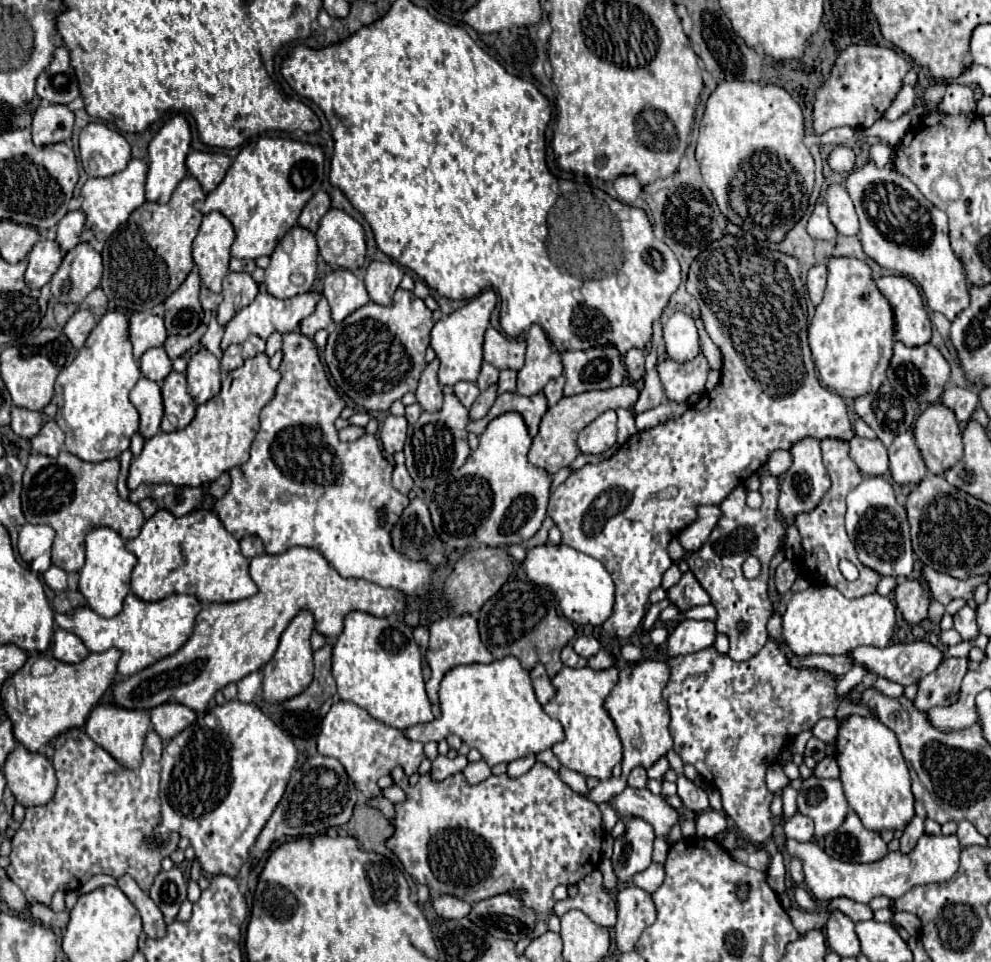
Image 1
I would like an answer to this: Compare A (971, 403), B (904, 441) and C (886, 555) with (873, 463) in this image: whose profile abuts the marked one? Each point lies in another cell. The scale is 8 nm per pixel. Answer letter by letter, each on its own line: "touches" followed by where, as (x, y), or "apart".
A: apart
B: touches (888, 461)
C: touches (876, 475)

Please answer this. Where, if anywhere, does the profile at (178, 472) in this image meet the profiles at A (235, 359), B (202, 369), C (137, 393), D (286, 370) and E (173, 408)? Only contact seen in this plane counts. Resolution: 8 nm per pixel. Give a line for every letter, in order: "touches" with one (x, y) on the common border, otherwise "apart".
A: touches (235, 368)
B: touches (214, 395)
C: touches (154, 435)
D: touches (259, 423)
E: touches (181, 428)

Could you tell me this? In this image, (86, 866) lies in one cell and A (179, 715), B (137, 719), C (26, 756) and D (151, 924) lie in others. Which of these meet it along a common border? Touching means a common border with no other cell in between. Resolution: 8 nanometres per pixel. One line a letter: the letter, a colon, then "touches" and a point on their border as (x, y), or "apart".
A: touches (158, 734)
B: touches (112, 755)
C: touches (55, 790)
D: touches (135, 881)

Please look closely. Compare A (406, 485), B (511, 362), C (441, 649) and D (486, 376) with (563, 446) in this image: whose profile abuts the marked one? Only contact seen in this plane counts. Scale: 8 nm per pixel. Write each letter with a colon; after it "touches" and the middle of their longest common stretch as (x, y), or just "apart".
A: apart
B: apart
C: apart
D: apart

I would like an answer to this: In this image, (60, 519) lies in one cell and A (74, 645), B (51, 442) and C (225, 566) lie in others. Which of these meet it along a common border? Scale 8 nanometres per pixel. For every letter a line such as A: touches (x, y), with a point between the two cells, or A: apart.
A: apart
B: touches (47, 454)
C: touches (138, 533)

